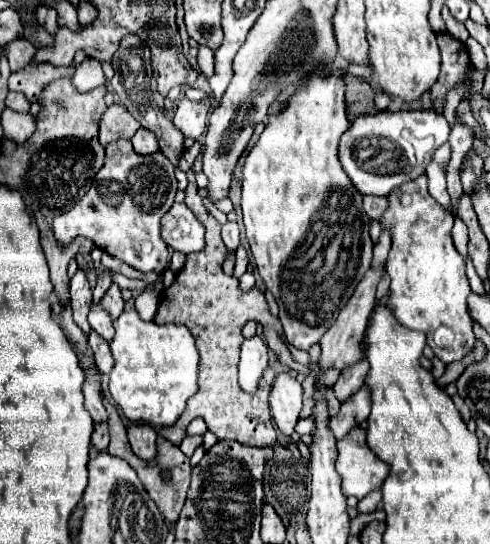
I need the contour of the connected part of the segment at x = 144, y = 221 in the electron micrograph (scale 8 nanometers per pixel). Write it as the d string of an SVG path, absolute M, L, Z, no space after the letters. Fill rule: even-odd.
M129 139L111 141L111 145L105 147L105 165L95 175L91 189L75 207L53 219L53 233L61 245L71 245L75 237L87 237L101 251L125 261L137 271L156 271L159 278L153 290L161 293L161 273L169 263L169 251L159 235L159 221L173 205L175 193L175 167L163 153L139 155Z

